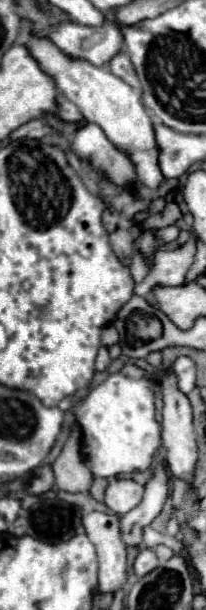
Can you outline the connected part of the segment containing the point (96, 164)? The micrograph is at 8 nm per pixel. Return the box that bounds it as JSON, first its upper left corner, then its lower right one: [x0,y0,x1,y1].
[73,123,135,187]

